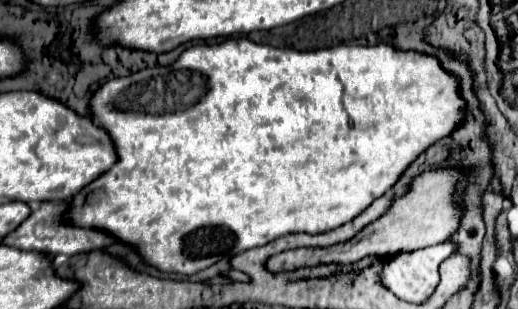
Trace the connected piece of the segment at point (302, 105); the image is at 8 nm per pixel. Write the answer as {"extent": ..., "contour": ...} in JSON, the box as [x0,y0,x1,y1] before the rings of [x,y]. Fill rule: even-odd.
{"extent":[70,38,468,274],"contour":[[[228,38],[220,44],[190,46],[174,64],[146,68],[126,78],[114,78],[94,94],[92,120],[100,122],[112,134],[118,152],[118,164],[72,198],[74,206],[70,210],[70,220],[78,226],[94,226],[108,230],[110,234],[114,232],[116,238],[138,246],[146,262],[158,266],[158,270],[194,274],[222,258],[264,246],[284,234],[320,234],[350,222],[354,216],[362,214],[370,202],[374,202],[378,196],[384,196],[420,154],[424,154],[438,140],[450,136],[468,118],[466,108],[468,104],[460,94],[460,80],[452,72],[444,70],[436,56],[416,50],[400,50],[390,44],[330,46],[300,52],[294,48],[256,44],[250,38]]]}

